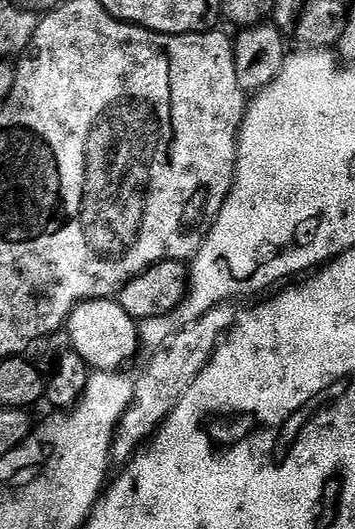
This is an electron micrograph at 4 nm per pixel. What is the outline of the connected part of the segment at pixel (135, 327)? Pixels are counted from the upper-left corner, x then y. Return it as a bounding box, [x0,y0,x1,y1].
[64,298,140,372]

